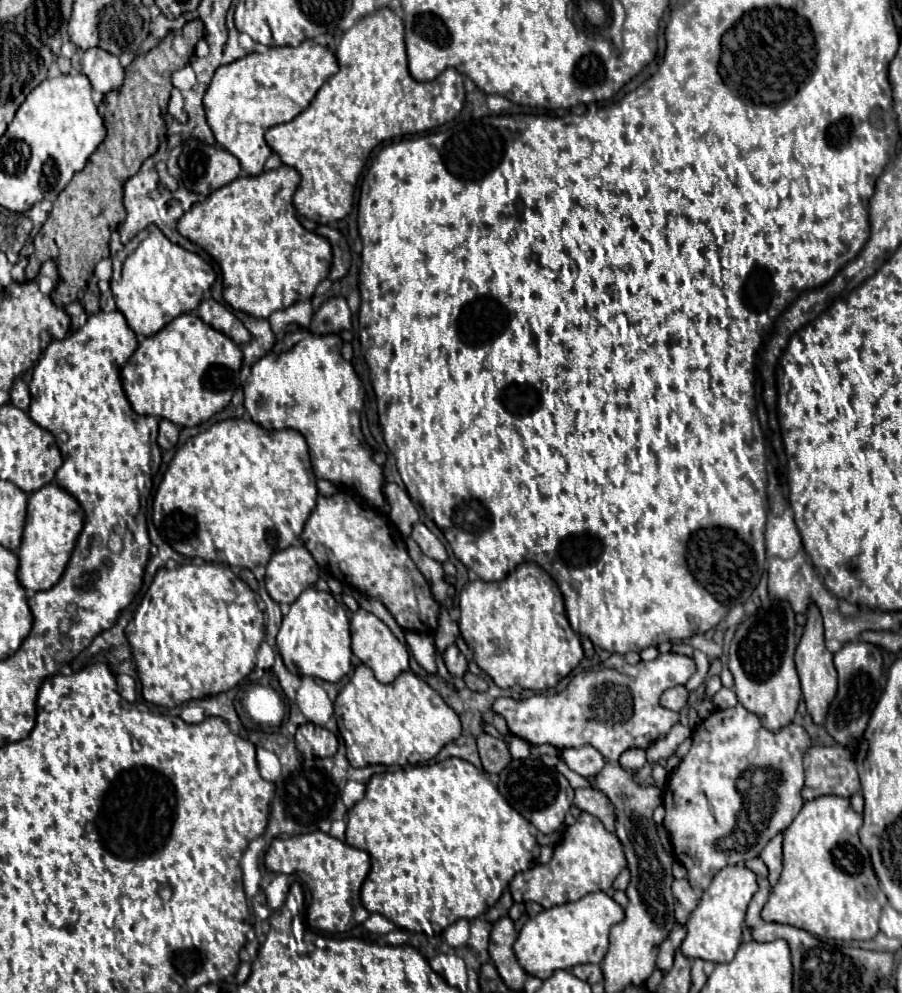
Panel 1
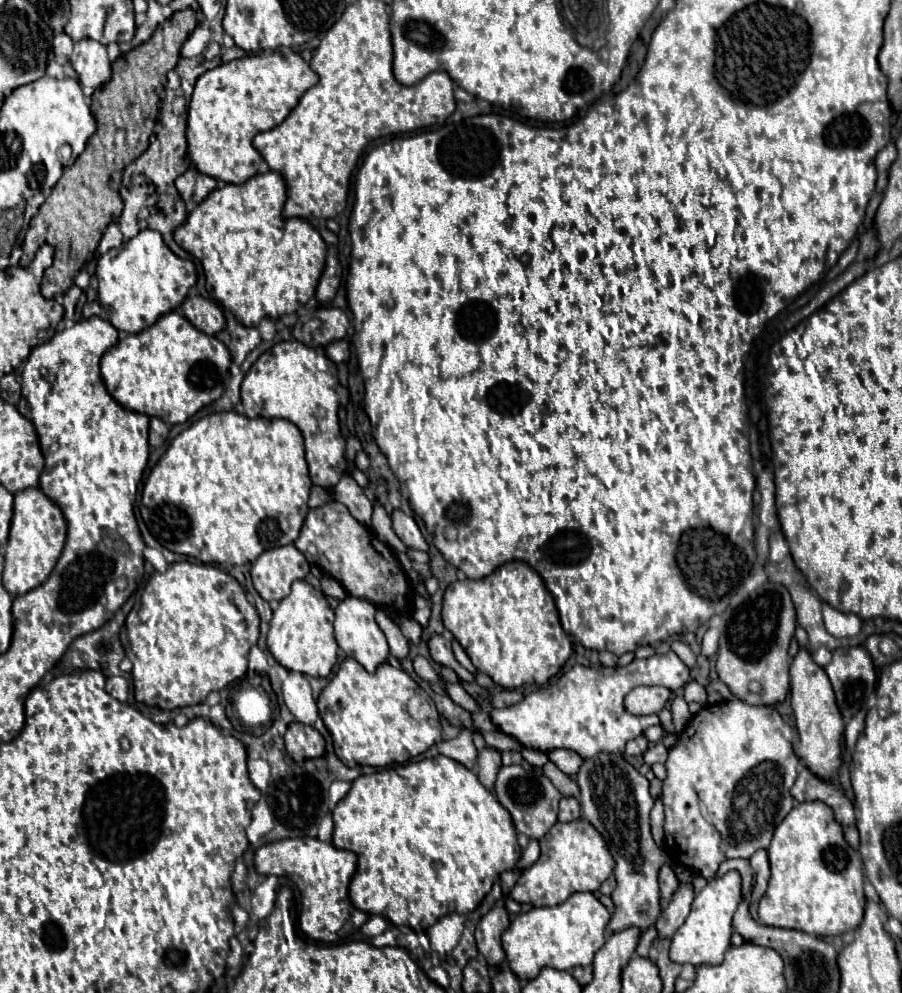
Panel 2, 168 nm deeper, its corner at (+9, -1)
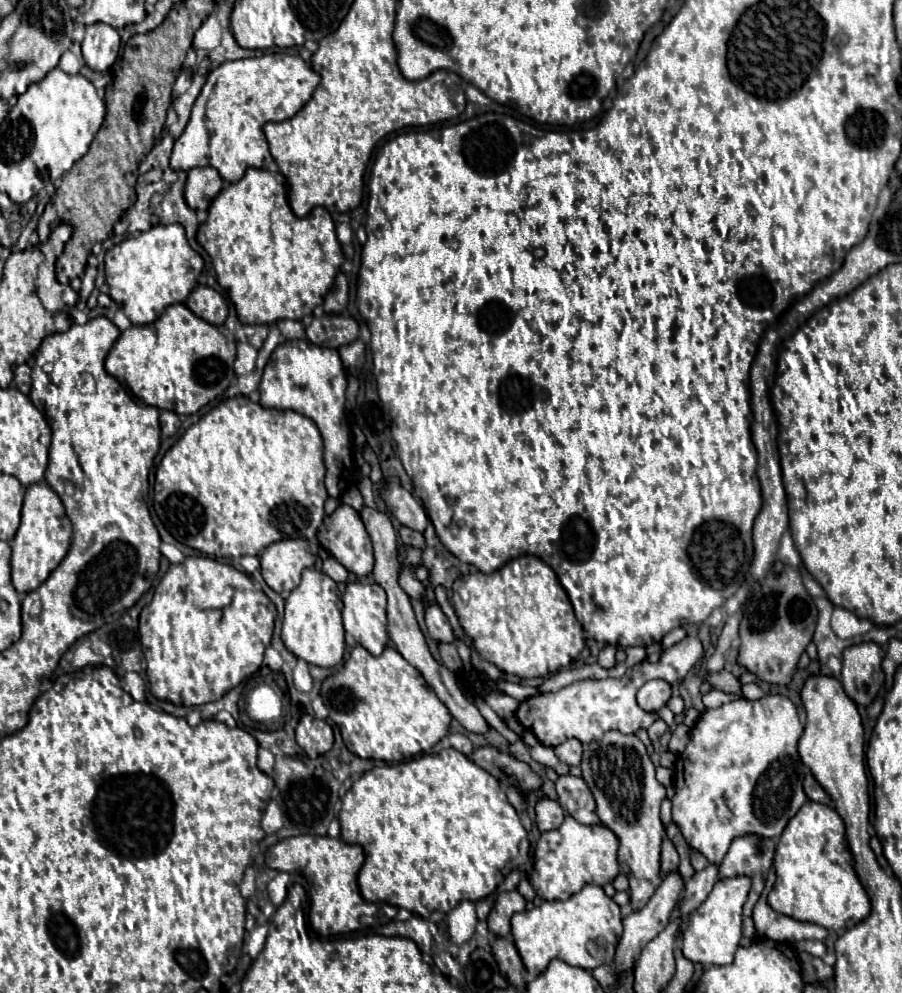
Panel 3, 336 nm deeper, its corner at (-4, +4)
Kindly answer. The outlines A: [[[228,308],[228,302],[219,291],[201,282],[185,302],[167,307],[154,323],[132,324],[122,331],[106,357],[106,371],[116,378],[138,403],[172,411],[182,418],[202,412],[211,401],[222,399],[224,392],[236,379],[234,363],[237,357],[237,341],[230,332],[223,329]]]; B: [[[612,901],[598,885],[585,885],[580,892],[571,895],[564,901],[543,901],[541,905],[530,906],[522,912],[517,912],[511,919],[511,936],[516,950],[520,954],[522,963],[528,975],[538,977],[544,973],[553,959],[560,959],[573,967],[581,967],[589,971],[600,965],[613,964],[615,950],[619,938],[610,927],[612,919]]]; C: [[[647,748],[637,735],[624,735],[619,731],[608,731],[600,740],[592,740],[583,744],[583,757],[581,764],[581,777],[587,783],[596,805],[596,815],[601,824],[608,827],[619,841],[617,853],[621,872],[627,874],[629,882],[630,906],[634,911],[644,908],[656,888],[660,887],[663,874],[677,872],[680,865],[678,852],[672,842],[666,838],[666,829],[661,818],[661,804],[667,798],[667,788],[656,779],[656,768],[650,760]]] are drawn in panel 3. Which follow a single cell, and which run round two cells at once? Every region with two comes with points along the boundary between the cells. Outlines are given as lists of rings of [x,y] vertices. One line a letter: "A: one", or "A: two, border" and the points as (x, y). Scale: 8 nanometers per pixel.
A: two, border (185, 302), (184, 304), (194, 314), (222, 329)
B: one
C: two, border (665, 837), (660, 847), (660, 870), (663, 873)

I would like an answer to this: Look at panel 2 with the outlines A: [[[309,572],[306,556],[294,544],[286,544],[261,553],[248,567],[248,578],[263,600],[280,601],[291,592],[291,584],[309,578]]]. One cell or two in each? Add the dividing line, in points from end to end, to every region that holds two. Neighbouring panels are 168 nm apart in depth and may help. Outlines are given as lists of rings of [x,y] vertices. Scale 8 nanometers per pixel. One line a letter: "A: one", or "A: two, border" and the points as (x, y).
A: one

